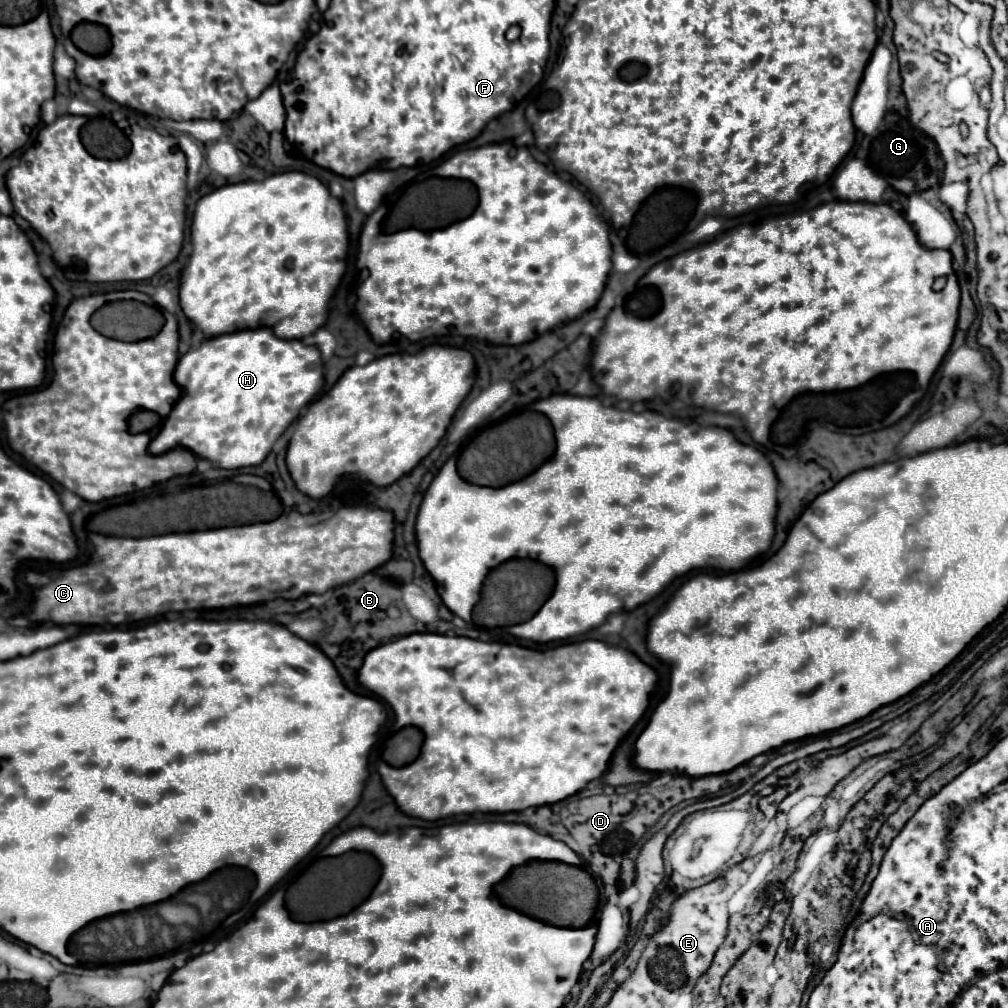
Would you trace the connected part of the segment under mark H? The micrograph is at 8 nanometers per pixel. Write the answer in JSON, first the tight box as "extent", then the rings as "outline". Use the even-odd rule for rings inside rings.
{"extent":[149,327,323,469],"outline":[[[259,327],[205,339],[199,349],[179,359],[173,381],[181,387],[181,397],[157,437],[149,443],[149,453],[161,455],[179,445],[197,455],[197,459],[211,461],[215,467],[241,469],[263,463],[273,443],[297,419],[301,407],[322,394],[323,363],[317,347],[307,347],[297,339],[279,339],[269,327]]]}

